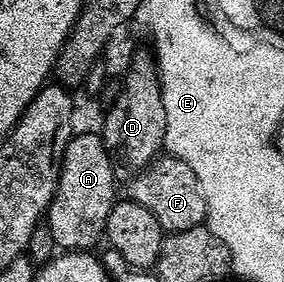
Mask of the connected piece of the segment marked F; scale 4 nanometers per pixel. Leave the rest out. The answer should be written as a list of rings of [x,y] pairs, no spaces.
[[[160,154],[142,173],[130,180],[130,198],[136,203],[145,205],[153,217],[163,226],[164,232],[184,231],[204,226],[207,222],[207,206],[201,193],[201,185],[197,181],[197,173],[185,165],[185,161],[174,155]]]

